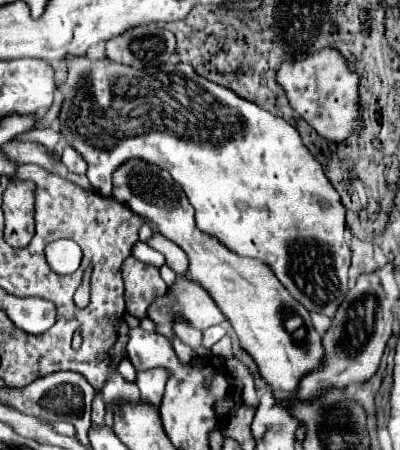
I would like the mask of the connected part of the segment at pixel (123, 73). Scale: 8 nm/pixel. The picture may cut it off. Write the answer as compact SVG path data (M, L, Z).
M69 57L67 69L67 83L61 89L61 133L87 161L89 183L97 193L103 196L113 193L112 173L127 159L143 159L169 169L195 207L195 223L201 233L217 237L221 245L241 257L263 261L307 311L333 319L345 293L349 293L347 271L351 249L345 241L345 207L325 177L321 163L303 145L293 125L229 93L229 89L199 77L187 63L167 63L157 73L147 73L111 63L109 59L89 61L87 57Z

